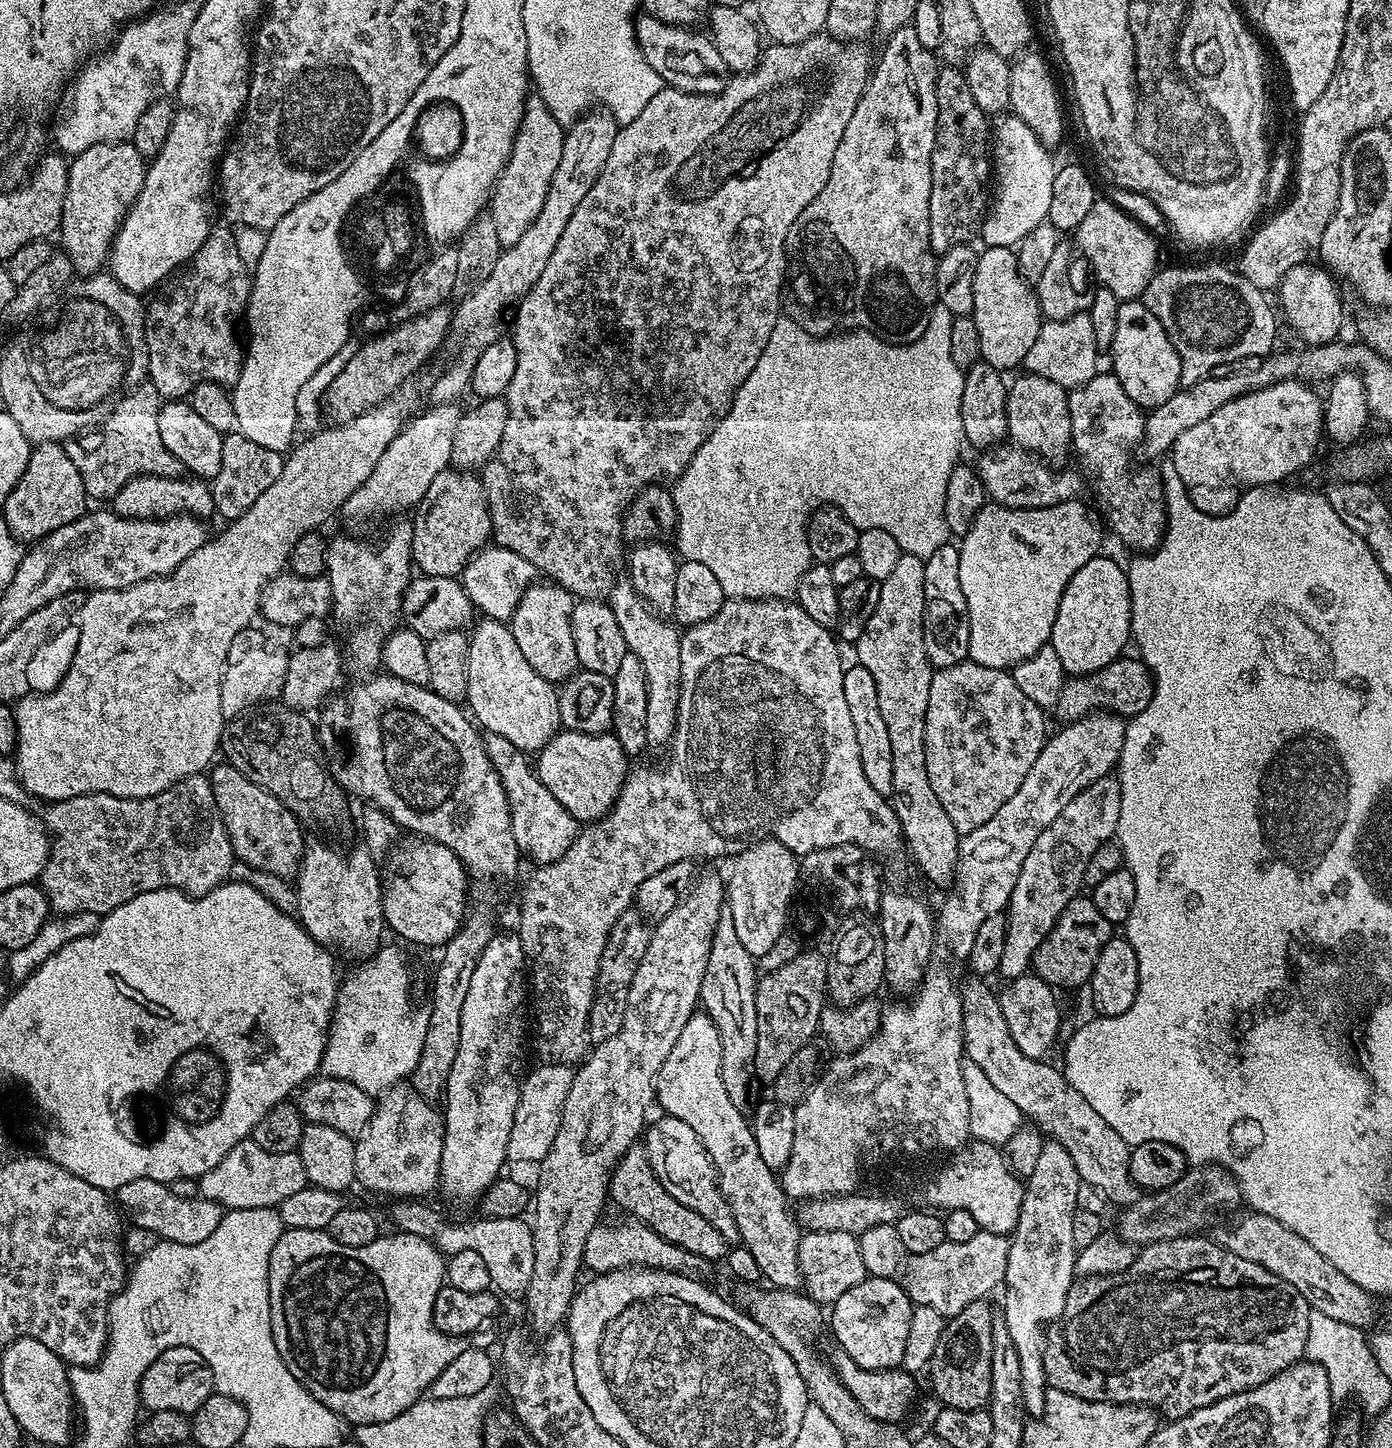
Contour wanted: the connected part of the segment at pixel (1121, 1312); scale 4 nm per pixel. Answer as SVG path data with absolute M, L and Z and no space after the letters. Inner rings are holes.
M1204 1234L1179 1236L1174 1240L1160 1240L1157 1244L1141 1247L1139 1251L1135 1253L1135 1260L1128 1269L1124 1269L1116 1275L1097 1275L1095 1278L1082 1278L1073 1284L1072 1288L1069 1290L1068 1297L1066 1298L1065 1310L1061 1314L1058 1323L1055 1325L1054 1329L1056 1329L1056 1333L1053 1334L1052 1332L1051 1335L1047 1337L1047 1344L1044 1350L1044 1368L1047 1387L1057 1388L1066 1394L1074 1394L1083 1400L1101 1400L1107 1404L1155 1406L1161 1417L1168 1416L1164 1418L1167 1418L1169 1421L1180 1420L1184 1416L1189 1416L1194 1410L1198 1410L1204 1406L1210 1406L1227 1396L1233 1396L1235 1392L1244 1392L1247 1388L1257 1388L1260 1384L1265 1384L1271 1376L1277 1376L1278 1373L1286 1371L1290 1365L1301 1363L1306 1356L1306 1334L1308 1333L1308 1327L1310 1326L1310 1318L1308 1317L1309 1311L1310 1305L1308 1300L1302 1294L1298 1294L1298 1290L1294 1286L1290 1286L1290 1282L1278 1278L1278 1274L1270 1274L1270 1270L1258 1266L1258 1262L1246 1262L1246 1258L1238 1258L1238 1254L1229 1252L1228 1249L1224 1247L1223 1243L1216 1241L1215 1244L1214 1241L1207 1240L1207 1238L1204 1237Z

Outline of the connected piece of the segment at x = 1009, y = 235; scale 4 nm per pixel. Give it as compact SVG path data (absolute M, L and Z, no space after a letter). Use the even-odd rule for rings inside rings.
M1008 114L1000 122L997 128L995 125L994 139L990 144L990 160L994 165L994 199L988 215L984 218L984 224L980 227L979 239L985 240L983 243L989 248L1012 248L1019 245L1020 240L1026 238L1030 230L1034 230L1034 226L1047 221L1050 190L1054 190L1057 165L1052 164L1053 153L1046 146L1042 146L1042 142L1038 142L1034 130L1030 130L1030 126L1022 122L1022 118Z

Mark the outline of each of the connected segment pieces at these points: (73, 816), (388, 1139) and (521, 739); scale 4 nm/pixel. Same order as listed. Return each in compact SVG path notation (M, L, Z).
M207 775L187 776L165 792L141 800L87 792L85 796L69 800L53 800L45 803L43 808L44 826L54 841L38 883L44 889L48 907L53 913L62 916L83 912L107 914L138 894L159 888L173 888L188 896L204 896L233 875L232 843L214 802L212 781Z
M407 1083L396 1084L379 1097L375 1105L368 1130L359 1137L354 1154L356 1184L369 1188L372 1192L381 1192L391 1198L424 1198L428 1191L440 1183L442 1166L442 1146L444 1145L444 1122L439 1113L432 1113L429 1101L421 1098Z
M487 618L481 619L481 621L480 625L477 623L471 629L468 642L467 707L470 709L475 723L485 733L501 735L502 738L512 742L519 752L539 753L540 749L545 748L562 728L558 714L557 689L548 680L543 680L534 670L534 666L530 666L530 662L526 662L522 650L518 650L518 642L514 642L511 627L505 621Z

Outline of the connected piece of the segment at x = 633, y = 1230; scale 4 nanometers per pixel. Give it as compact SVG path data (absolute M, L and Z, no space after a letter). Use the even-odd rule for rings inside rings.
M620 1218L617 1224L601 1222L588 1232L584 1247L583 1267L592 1274L613 1272L619 1268L657 1268L663 1272L676 1272L679 1276L704 1278L710 1268L709 1261L698 1258L698 1254L690 1254L690 1250L682 1250L674 1246L674 1242L666 1242L654 1229L646 1227L635 1218Z

